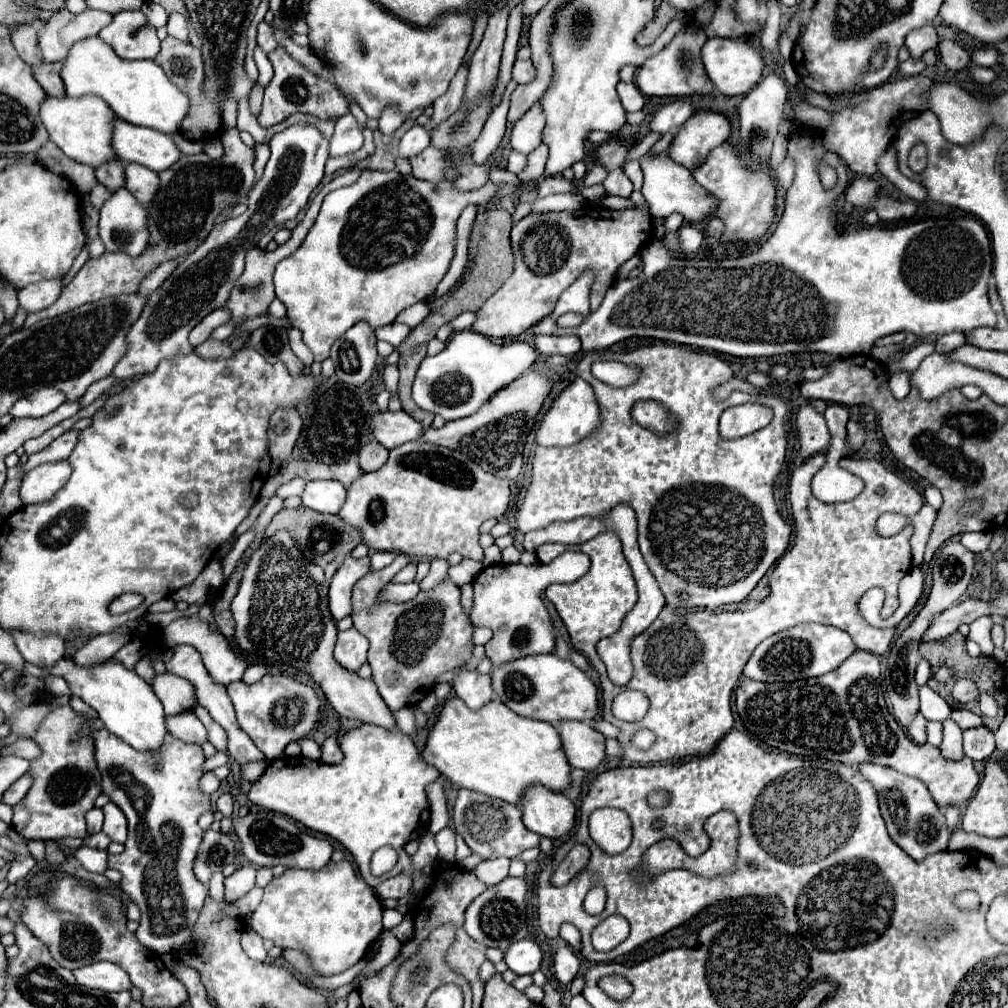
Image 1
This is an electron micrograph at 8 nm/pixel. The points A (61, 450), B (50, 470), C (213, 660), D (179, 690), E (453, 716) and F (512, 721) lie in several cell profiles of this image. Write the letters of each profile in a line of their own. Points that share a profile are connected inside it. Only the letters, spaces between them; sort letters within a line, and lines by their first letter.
A
B
C
D
E F

